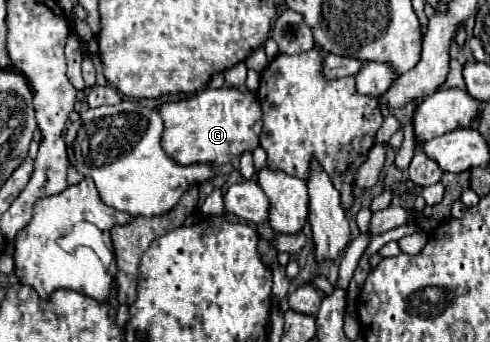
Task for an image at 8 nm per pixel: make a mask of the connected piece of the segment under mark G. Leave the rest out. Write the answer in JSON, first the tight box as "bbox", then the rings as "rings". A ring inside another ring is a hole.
{"bbox":[160,87,262,165],"rings":[[[208,87],[186,101],[164,103],[160,107],[160,115],[166,127],[162,135],[162,147],[180,165],[230,163],[244,151],[252,153],[258,147],[258,137],[262,133],[260,101],[254,93],[242,93],[236,87]]]}

